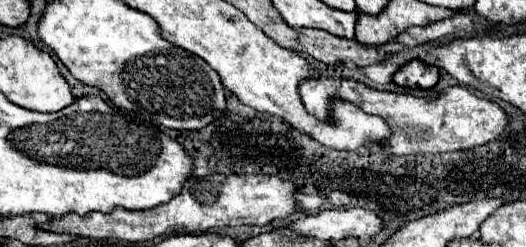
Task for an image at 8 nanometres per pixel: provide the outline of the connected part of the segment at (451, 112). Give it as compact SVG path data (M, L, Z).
M316 78L304 80L300 86L300 96L310 114L316 118L328 120L330 100L344 98L356 104L366 114L378 114L386 118L392 128L392 138L384 144L392 154L418 154L418 152L452 152L466 150L468 144L488 144L502 136L508 126L508 114L492 100L478 98L464 86L450 86L438 98L418 98L410 94L382 92L364 86L354 80L338 80L338 78Z

